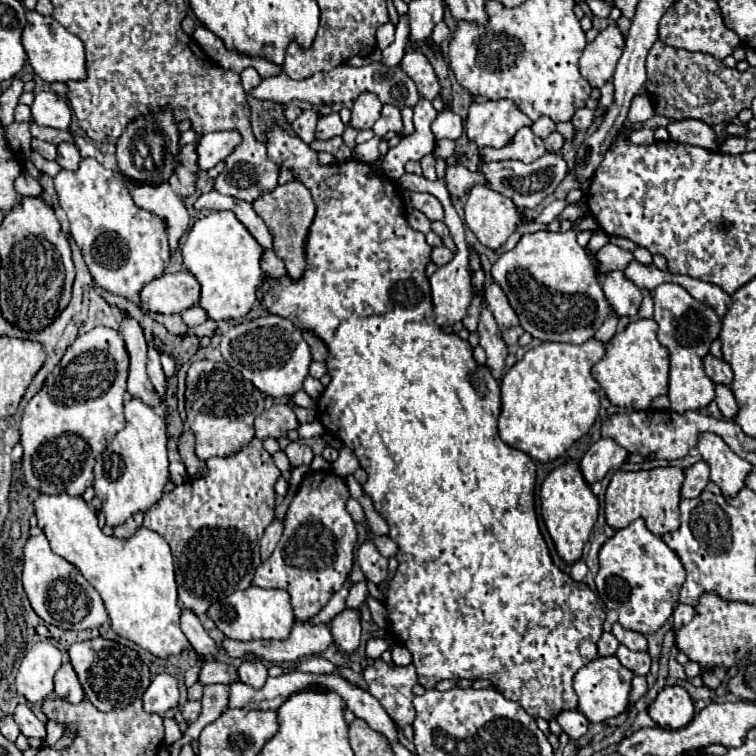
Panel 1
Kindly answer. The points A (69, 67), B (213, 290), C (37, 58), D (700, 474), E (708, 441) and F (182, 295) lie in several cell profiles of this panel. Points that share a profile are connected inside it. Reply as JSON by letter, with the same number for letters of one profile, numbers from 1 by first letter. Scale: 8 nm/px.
{"A":1,"B":2,"C":1,"D":3,"E":4,"F":5}

